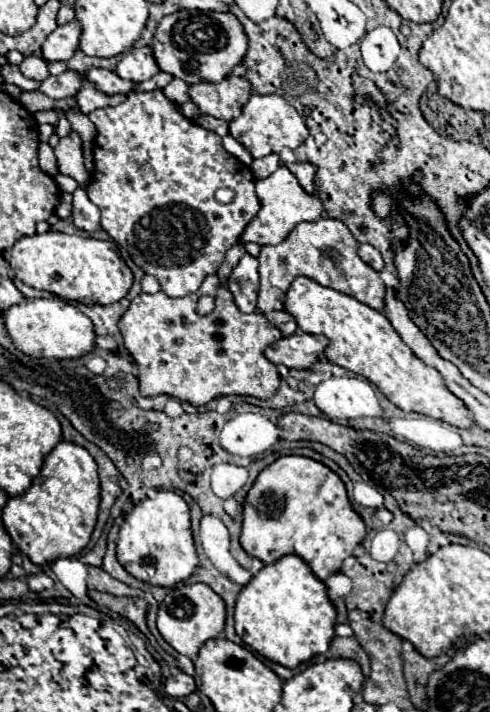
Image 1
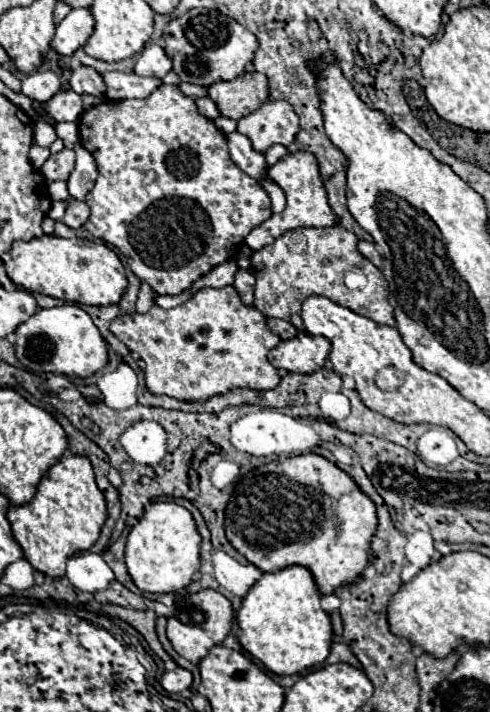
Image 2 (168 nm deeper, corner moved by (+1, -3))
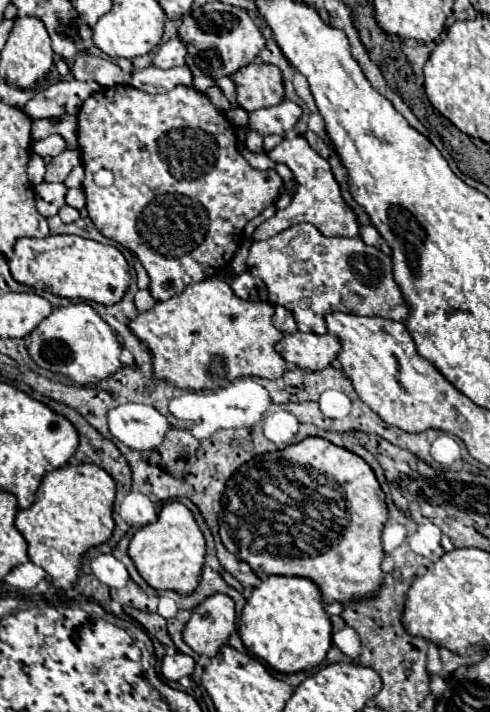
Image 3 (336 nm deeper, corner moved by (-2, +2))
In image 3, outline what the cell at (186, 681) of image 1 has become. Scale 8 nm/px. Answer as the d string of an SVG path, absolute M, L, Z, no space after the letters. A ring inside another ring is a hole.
M178 651L176 655L166 655L166 657L162 659L160 671L162 671L162 677L164 677L164 679L168 679L168 681L178 681L178 679L182 679L182 677L186 677L186 675L192 675L192 671L194 671L194 661L192 661L190 655Z

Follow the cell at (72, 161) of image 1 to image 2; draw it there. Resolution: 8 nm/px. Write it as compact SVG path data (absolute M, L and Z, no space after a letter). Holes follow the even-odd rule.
M63 148L61 152L49 156L47 162L39 168L39 172L45 176L47 182L67 180L73 166L75 166L75 150L73 148Z

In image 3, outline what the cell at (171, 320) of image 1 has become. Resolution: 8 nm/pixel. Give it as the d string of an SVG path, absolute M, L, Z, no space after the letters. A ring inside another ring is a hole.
M208 277L140 313L130 323L130 329L152 351L158 379L166 379L180 389L204 391L226 387L230 381L246 375L264 379L282 377L286 361L274 349L282 333L272 325L272 315L274 307L270 303L242 301L234 297L228 283Z

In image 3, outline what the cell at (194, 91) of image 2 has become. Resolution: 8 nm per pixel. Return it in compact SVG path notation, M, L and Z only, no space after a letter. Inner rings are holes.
M222 77L220 81L216 81L216 85L226 93L226 97L228 97L228 101L232 103L232 107L238 107L238 101L236 101L236 91L234 91L234 83L232 83L232 79L228 79L228 77Z

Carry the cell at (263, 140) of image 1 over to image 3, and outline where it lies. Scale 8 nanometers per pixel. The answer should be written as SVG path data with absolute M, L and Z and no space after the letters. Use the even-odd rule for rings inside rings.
M284 99L274 107L266 107L250 113L248 125L260 135L270 135L270 133L286 135L300 119L300 115L302 115L302 109L294 101Z

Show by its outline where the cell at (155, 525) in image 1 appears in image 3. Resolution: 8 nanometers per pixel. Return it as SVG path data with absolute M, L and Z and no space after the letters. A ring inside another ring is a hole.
M172 501L162 507L158 521L140 527L134 533L128 553L138 573L152 589L156 591L170 589L180 595L190 595L196 591L200 581L206 545L204 545L204 535L198 529L198 523L190 513L190 509L178 501Z

